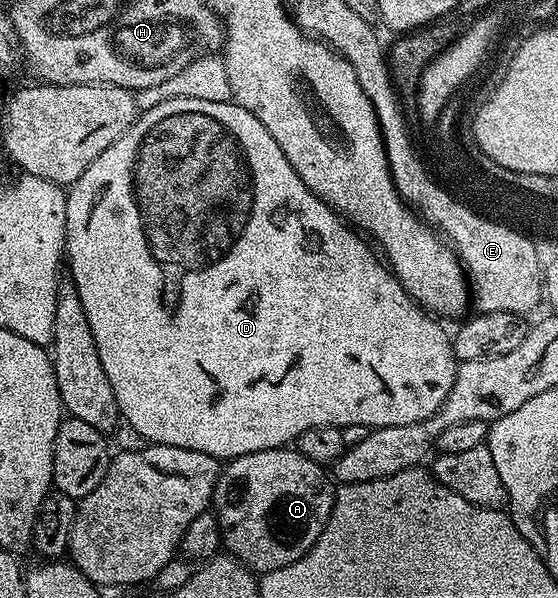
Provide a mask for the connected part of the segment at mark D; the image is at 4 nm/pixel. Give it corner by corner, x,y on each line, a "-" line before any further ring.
170,98
170,102
162,102
153,108
143,109
137,115
136,121
124,131
122,138
106,146
106,150
102,150
102,154
98,154
98,158
94,158
94,162
86,166
86,170
67,189
67,193
66,268
67,271
68,268
72,271
69,272
70,279
78,290
78,298
82,298
82,310
86,310
90,331
94,333
94,346
98,346
98,358
102,358
102,370
106,370
106,378
110,378
110,386
114,389
114,398
120,407
123,423
125,425
128,423
144,439
141,441
148,444
165,444
186,450
198,450
202,454
210,454
215,460
227,462
239,456
254,454
258,450
291,445
303,432
314,426
334,426
339,429
346,426
366,426
371,430
422,422
429,420
440,409
442,402
446,402
446,394
450,394
450,386
454,386
456,381
458,361
452,349
449,333
444,333
444,328
440,325
443,323
435,315
421,308
408,295
408,291
397,280
389,265
379,255
376,257
368,249
367,244
360,238
359,231
349,227
338,215
336,209
330,207
325,200
320,200
308,189
306,182
298,178
294,166
290,166
286,154
282,154
282,146
274,142
274,134
270,134
270,130
266,130
266,126
262,126
262,122
258,122
258,118
254,118
254,114
242,105
235,102
202,102
202,98

